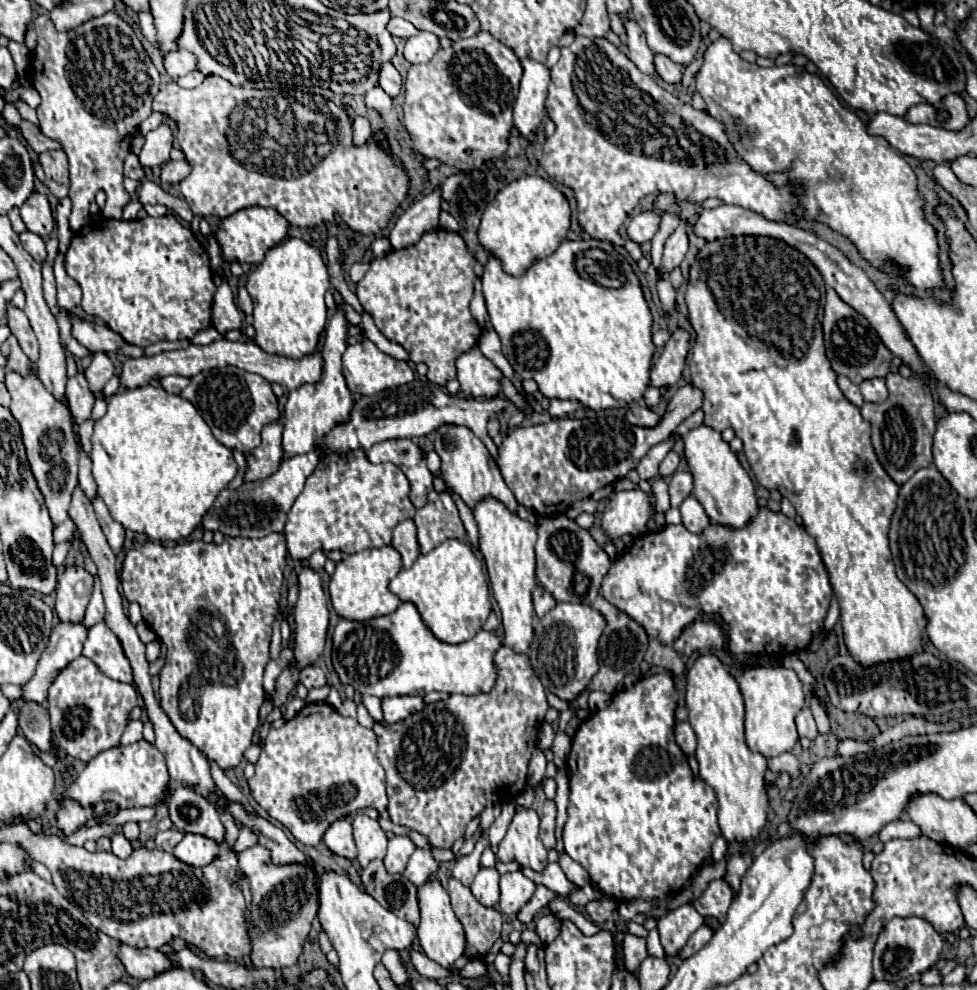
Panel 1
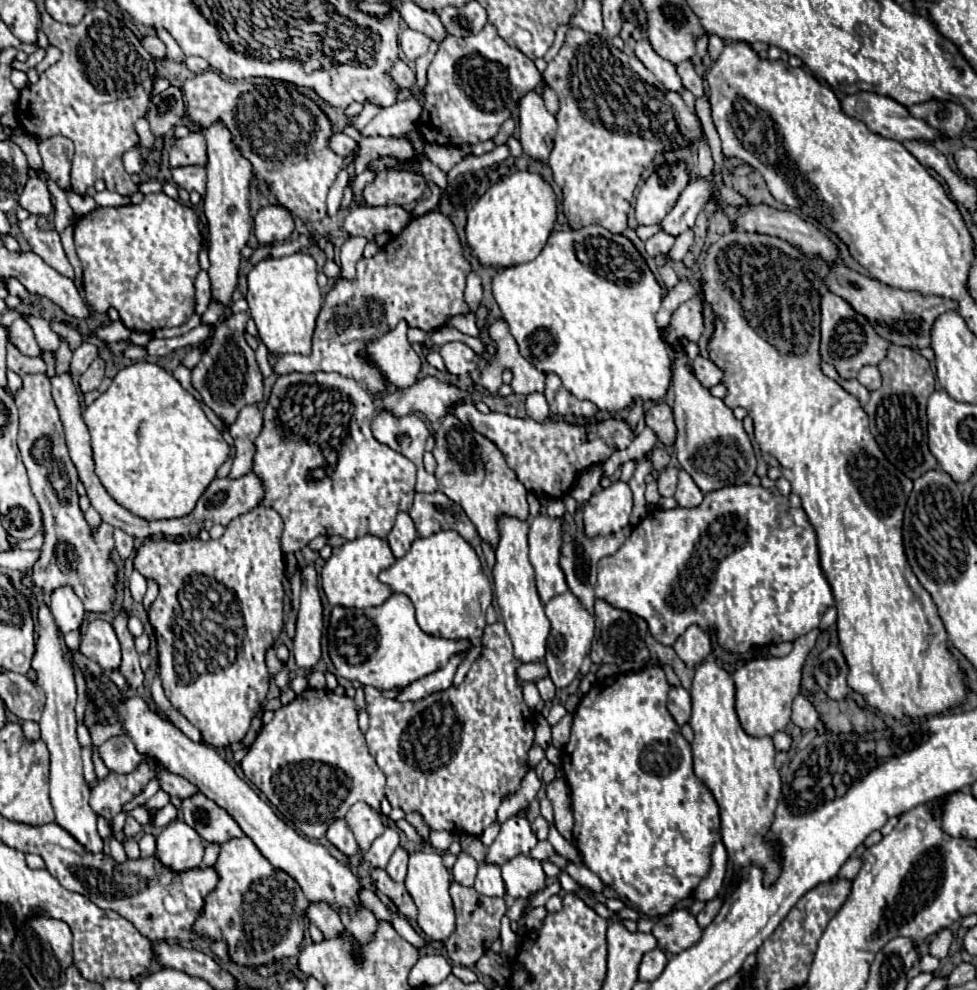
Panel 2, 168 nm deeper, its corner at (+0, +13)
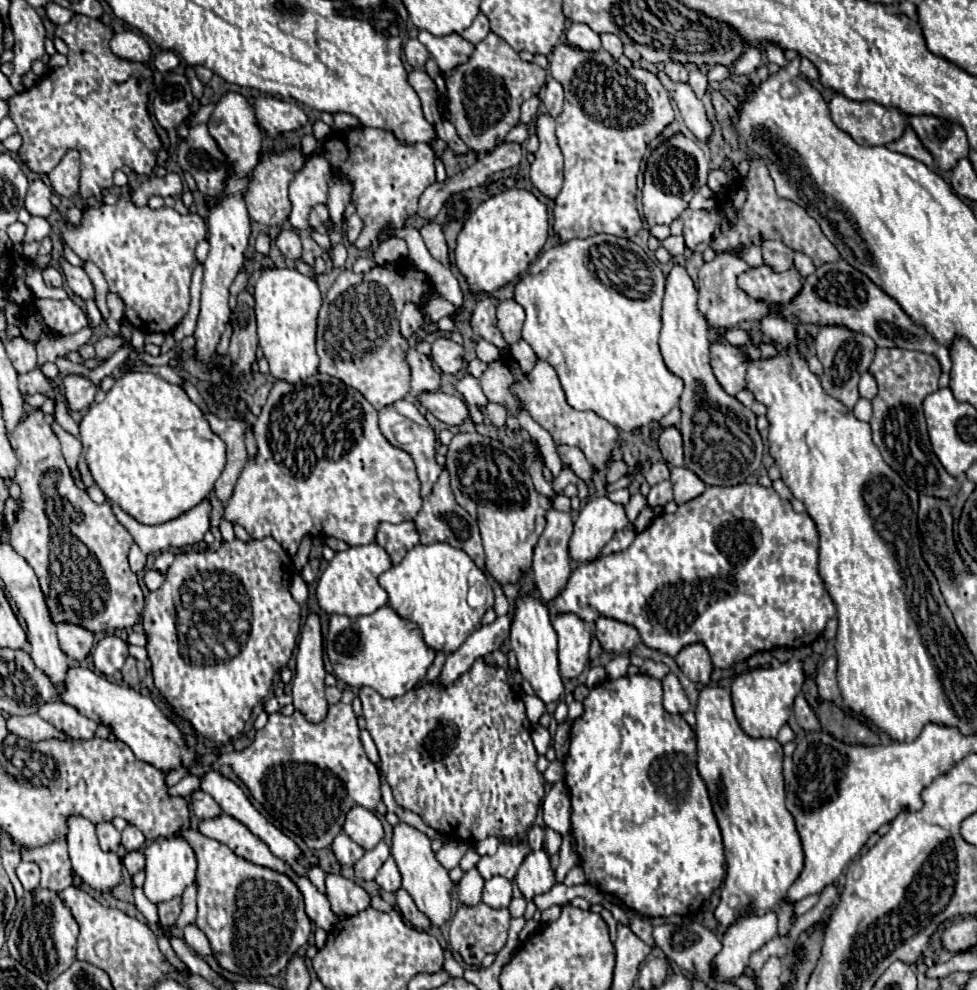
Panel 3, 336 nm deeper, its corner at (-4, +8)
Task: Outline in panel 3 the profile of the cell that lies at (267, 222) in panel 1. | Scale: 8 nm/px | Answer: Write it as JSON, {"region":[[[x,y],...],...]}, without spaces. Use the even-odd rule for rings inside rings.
{"region":[[[283,230],[279,236],[277,236],[277,248],[287,256],[287,258],[291,258],[291,260],[299,260],[301,258],[301,252],[303,252],[303,248],[301,248],[301,240],[299,240],[299,236],[297,236],[297,232],[295,230]]]}

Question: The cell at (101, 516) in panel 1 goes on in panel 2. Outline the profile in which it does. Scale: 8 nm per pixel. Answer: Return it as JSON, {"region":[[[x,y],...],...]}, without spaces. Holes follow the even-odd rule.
{"region":[[[115,527],[113,539],[115,539],[115,549],[117,549],[117,553],[121,555],[121,559],[129,559],[131,553],[135,551],[135,549],[133,549],[133,537],[127,535],[123,529]]]}

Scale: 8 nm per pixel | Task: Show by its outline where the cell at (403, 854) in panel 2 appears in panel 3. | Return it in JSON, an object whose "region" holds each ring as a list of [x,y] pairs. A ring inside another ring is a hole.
{"region":[[[387,858],[383,862],[383,866],[379,868],[377,876],[375,876],[375,882],[385,890],[385,892],[397,892],[401,888],[401,876],[399,876],[399,870],[395,868],[395,860]]]}

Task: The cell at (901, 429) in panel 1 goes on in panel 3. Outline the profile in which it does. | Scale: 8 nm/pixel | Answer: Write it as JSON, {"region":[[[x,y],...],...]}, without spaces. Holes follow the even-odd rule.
{"region":[[[877,348],[875,358],[869,366],[871,376],[877,380],[877,396],[873,402],[873,442],[879,448],[883,460],[905,480],[905,484],[919,494],[935,498],[951,498],[959,490],[959,482],[951,476],[931,450],[925,416],[923,398],[937,390],[941,376],[941,366],[933,354],[903,350],[903,348]]]}

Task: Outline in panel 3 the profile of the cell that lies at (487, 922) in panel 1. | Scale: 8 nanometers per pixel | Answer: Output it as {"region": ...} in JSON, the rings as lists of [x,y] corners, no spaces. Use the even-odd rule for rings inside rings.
{"region":[[[487,904],[477,906],[459,906],[459,910],[453,916],[451,922],[451,934],[449,934],[449,948],[459,954],[467,964],[481,968],[481,960],[485,954],[497,954],[505,942],[507,942],[507,930],[509,930],[509,910],[493,910]]]}

